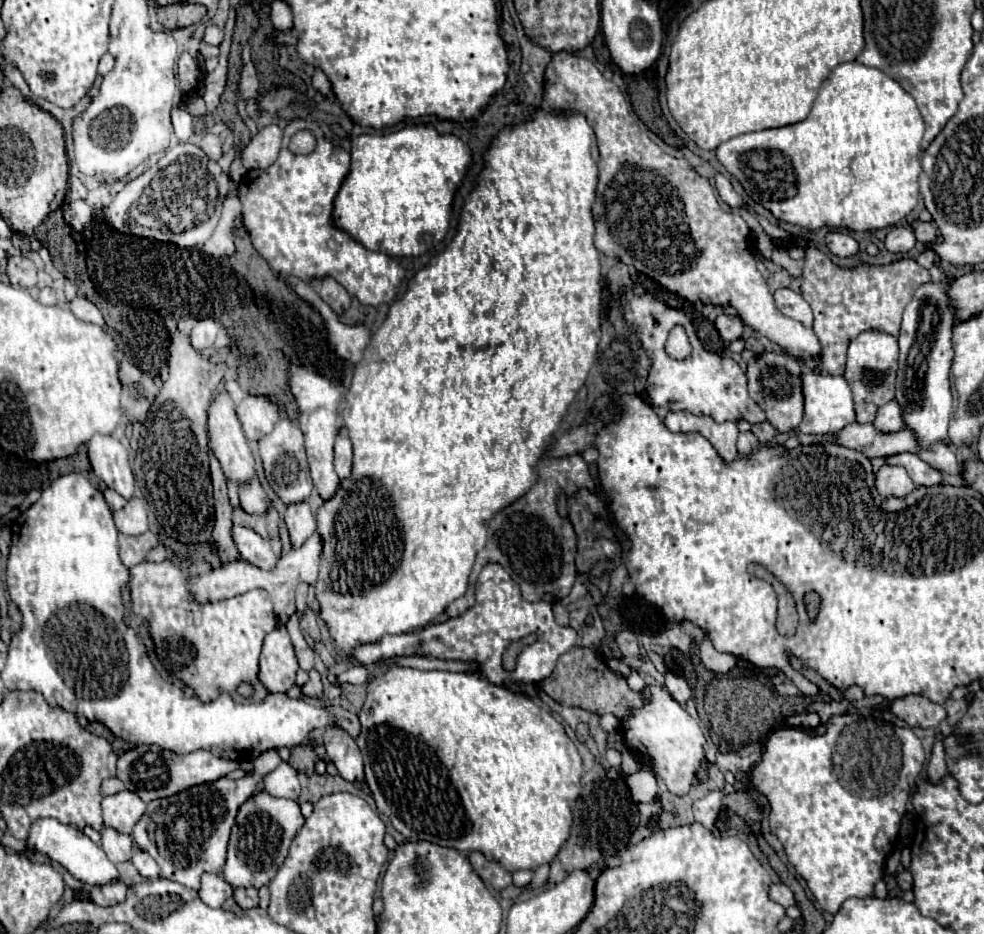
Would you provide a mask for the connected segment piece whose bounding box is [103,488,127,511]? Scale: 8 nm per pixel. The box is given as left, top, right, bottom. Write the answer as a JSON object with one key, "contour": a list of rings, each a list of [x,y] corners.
{"contour":[[[108,488],[105,489],[103,491],[103,495],[111,511],[112,511],[112,508],[116,510],[120,510],[127,503],[126,499],[124,499],[118,493],[116,493],[111,489],[108,489]]]}

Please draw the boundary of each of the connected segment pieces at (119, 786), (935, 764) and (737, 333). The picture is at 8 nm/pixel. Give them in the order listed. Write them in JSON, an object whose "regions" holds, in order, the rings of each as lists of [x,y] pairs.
{"regions":[[[[117,777],[105,779],[103,785],[101,785],[101,793],[103,793],[103,795],[115,795],[115,793],[119,793],[119,791],[123,791],[123,789],[125,789],[125,787],[123,787],[123,783],[119,783]]],[[[943,737],[937,739],[933,747],[933,755],[927,767],[927,779],[929,783],[939,783],[947,773],[947,763],[945,763],[945,747],[943,747]]],[[[719,315],[717,319],[715,319],[715,327],[717,327],[717,331],[719,331],[719,335],[721,335],[721,339],[725,341],[725,343],[731,343],[731,341],[735,341],[735,339],[739,339],[741,335],[743,335],[743,321],[741,321],[741,317],[737,317],[737,315]]]]}

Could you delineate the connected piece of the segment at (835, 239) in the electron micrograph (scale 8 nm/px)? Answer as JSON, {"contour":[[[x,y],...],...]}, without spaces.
{"contour":[[[829,231],[829,233],[825,235],[825,243],[827,243],[829,251],[835,253],[837,257],[849,257],[849,255],[855,255],[857,249],[859,249],[857,241],[855,241],[851,235],[839,233],[839,231]]]}

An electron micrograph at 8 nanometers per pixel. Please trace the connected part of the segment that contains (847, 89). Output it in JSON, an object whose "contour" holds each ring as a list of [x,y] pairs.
{"contour":[[[851,61],[851,63],[837,65],[831,71],[829,79],[821,85],[819,97],[815,99],[813,109],[805,121],[777,127],[777,129],[763,129],[763,131],[737,135],[737,137],[733,137],[733,139],[729,139],[717,147],[717,159],[743,185],[745,193],[755,203],[759,203],[767,211],[771,211],[779,221],[787,221],[791,225],[799,225],[799,227],[807,227],[807,229],[829,227],[829,229],[851,229],[851,231],[875,231],[875,229],[883,229],[883,227],[893,227],[895,223],[903,221],[919,201],[919,173],[921,173],[919,147],[921,147],[921,139],[923,139],[923,129],[925,129],[923,117],[921,117],[915,101],[911,99],[911,95],[907,95],[903,91],[903,87],[895,79],[891,79],[889,75],[885,75],[879,69]]]}

